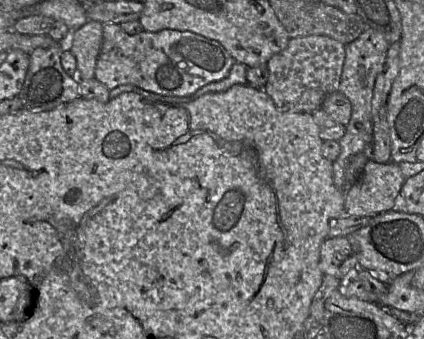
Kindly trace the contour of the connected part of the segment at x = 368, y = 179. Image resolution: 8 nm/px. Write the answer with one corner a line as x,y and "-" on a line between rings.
369,159
358,180
345,192
345,215
374,217
392,209
399,210
399,193
404,181
398,164
391,161
382,164

